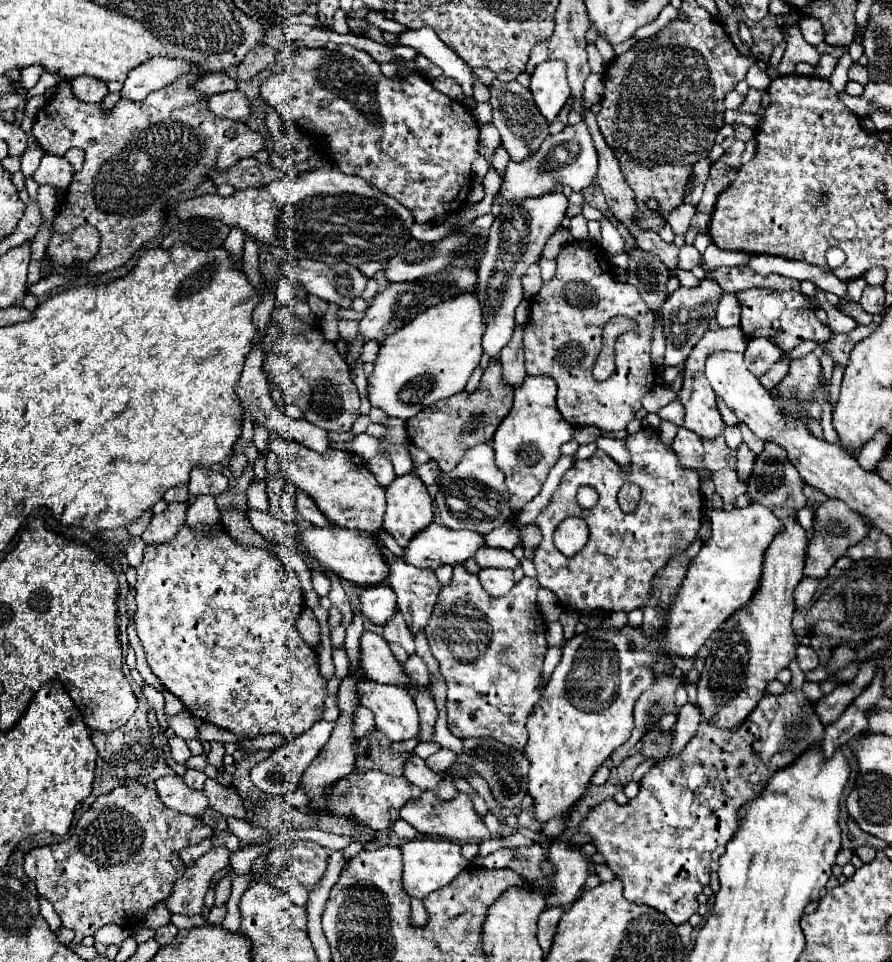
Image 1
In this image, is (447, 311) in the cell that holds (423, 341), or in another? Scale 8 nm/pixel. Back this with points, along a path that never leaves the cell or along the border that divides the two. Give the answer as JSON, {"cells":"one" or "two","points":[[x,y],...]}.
{"cells":"one","points":[[436,327]]}

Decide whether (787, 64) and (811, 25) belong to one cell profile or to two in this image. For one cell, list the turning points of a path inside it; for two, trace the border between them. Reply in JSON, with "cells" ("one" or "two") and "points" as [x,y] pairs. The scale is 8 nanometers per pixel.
{"cells":"two","points":[[798,24],[799,29],[802,33],[802,38],[805,39],[805,41],[809,43],[810,46],[813,46],[815,48]]}

